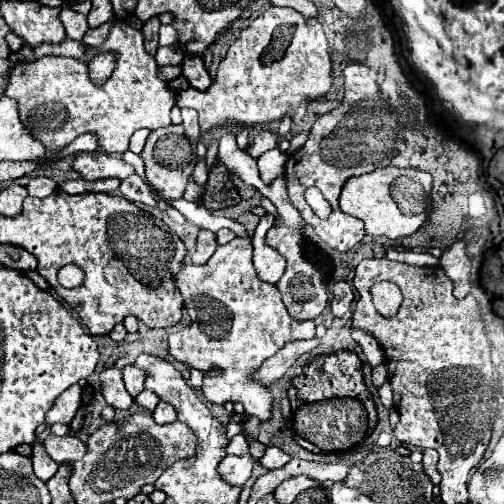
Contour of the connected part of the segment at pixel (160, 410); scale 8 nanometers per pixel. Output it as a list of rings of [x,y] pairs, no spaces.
[[[161,401],[161,403],[155,407],[155,411],[153,411],[153,419],[155,419],[157,423],[161,423],[161,425],[173,423],[173,421],[177,421],[177,411],[173,409],[173,405],[167,405],[165,401]]]

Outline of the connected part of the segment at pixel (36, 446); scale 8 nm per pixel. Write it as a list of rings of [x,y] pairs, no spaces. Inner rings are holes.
[[[33,443],[33,469],[35,469],[35,475],[41,479],[41,481],[49,481],[55,473],[57,473],[57,463],[53,459],[47,457],[45,449],[41,447],[41,443]]]

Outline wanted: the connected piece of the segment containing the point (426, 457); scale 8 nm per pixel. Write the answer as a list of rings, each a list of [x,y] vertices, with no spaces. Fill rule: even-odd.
[[[425,449],[421,463],[423,463],[423,471],[429,475],[431,483],[433,483],[433,485],[439,485],[441,475],[439,475],[437,469],[435,469],[435,465],[437,465],[437,453],[435,453],[433,449]]]

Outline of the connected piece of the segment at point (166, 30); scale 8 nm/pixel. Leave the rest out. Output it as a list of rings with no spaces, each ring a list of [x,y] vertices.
[[[161,25],[159,29],[159,45],[175,45],[175,31],[171,25]]]

